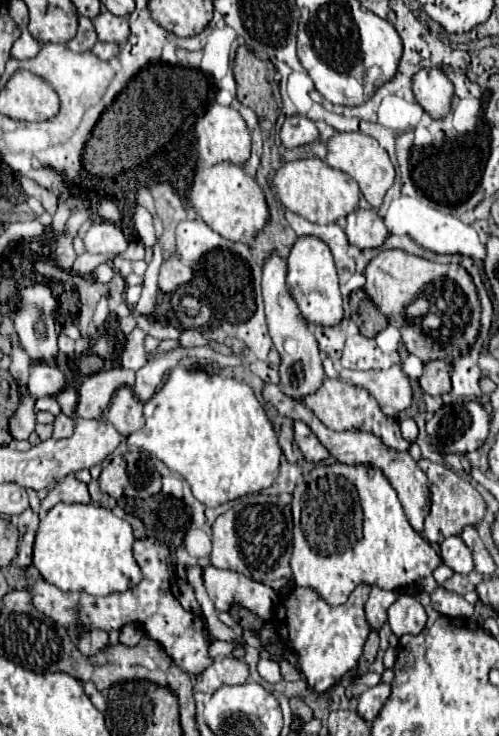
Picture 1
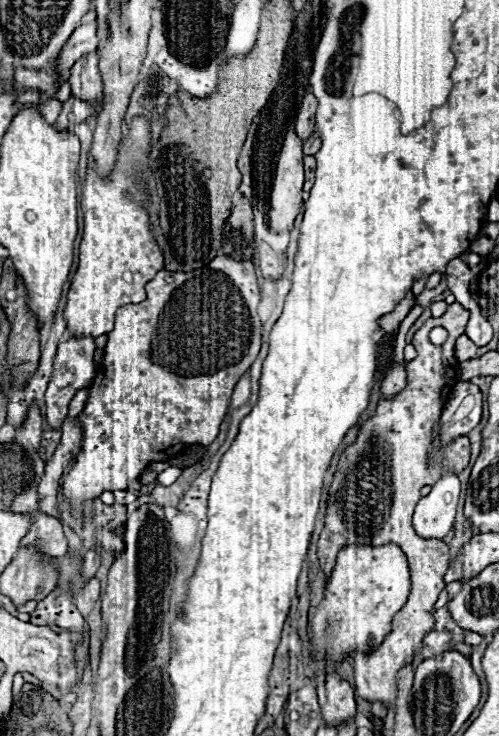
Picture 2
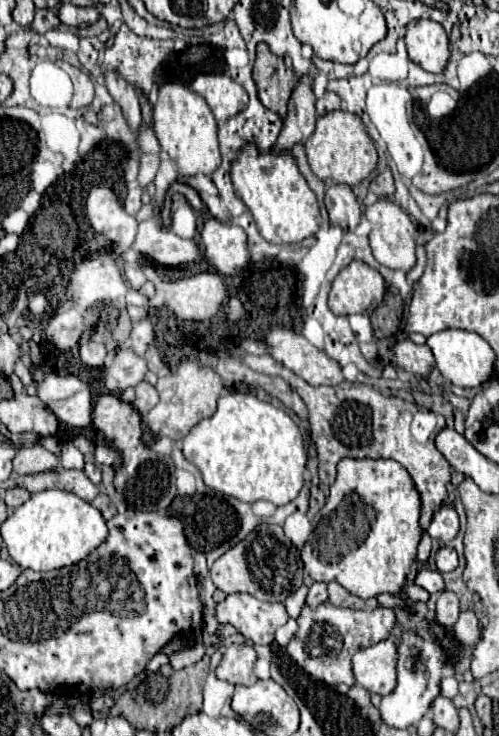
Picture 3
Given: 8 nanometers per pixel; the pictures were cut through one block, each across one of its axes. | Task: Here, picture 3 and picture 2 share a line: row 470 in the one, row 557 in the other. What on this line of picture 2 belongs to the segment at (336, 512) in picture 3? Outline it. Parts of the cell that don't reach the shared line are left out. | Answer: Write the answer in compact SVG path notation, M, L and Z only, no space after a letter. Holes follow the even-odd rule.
M388 542L382 546L344 546L338 554L320 602L328 616L328 624L338 626L338 652L348 656L354 652L370 654L376 650L392 630L392 620L404 608L410 588L408 558L398 544Z

